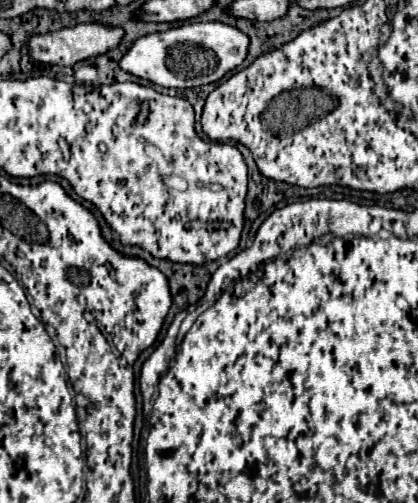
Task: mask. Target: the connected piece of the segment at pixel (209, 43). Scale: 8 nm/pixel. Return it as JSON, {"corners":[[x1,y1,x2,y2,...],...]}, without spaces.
{"corners":[[196,22,140,36,120,58,120,68,162,88,196,88,218,82,226,72,242,64,248,54,248,36,222,22]]}

